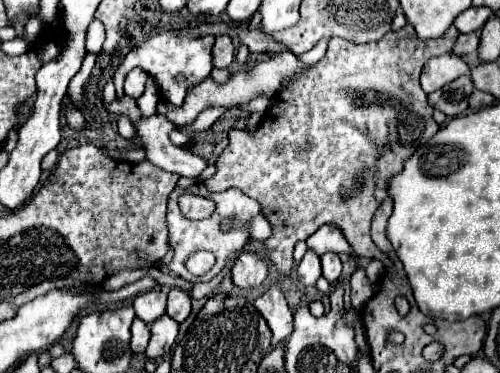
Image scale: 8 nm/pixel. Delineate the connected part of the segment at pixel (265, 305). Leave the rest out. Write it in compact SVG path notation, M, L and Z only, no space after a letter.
M272 286L264 296L254 300L254 306L268 322L272 330L272 348L276 348L292 334L292 312L284 300L282 290L278 286Z

